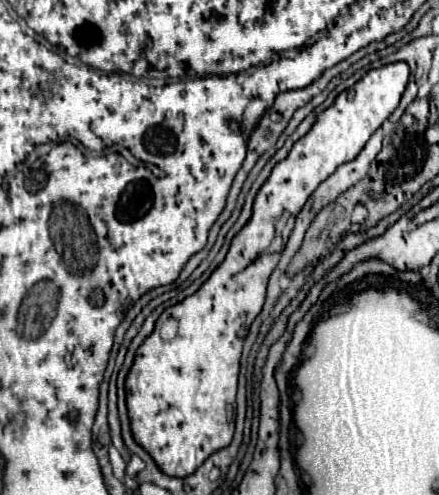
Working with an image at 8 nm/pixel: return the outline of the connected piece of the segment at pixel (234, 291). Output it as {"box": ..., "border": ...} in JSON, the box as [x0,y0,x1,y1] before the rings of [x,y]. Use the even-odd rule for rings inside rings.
{"box":[125,61,409,475],"border":[[[405,61],[371,69],[355,83],[351,99],[347,99],[347,93],[341,93],[331,107],[319,113],[307,135],[273,167],[253,201],[251,219],[233,237],[223,263],[199,291],[161,315],[153,333],[137,349],[135,363],[125,381],[131,431],[137,443],[157,459],[157,465],[167,475],[191,475],[213,451],[231,443],[243,339],[253,319],[261,313],[269,275],[287,243],[295,217],[317,185],[341,163],[355,159],[371,133],[395,111],[407,79],[409,67]],[[167,317],[179,321],[179,333],[173,341],[159,337],[159,327]]]}

